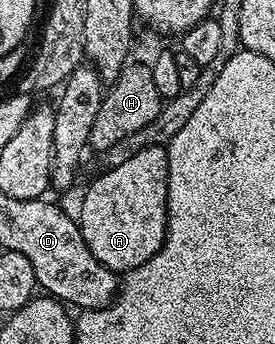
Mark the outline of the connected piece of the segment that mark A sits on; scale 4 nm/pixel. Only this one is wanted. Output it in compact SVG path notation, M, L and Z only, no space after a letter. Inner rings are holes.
M165 146L146 147L135 153L127 162L96 180L92 180L82 195L82 212L76 222L96 261L115 273L135 271L166 244L166 206L168 205L168 157Z

